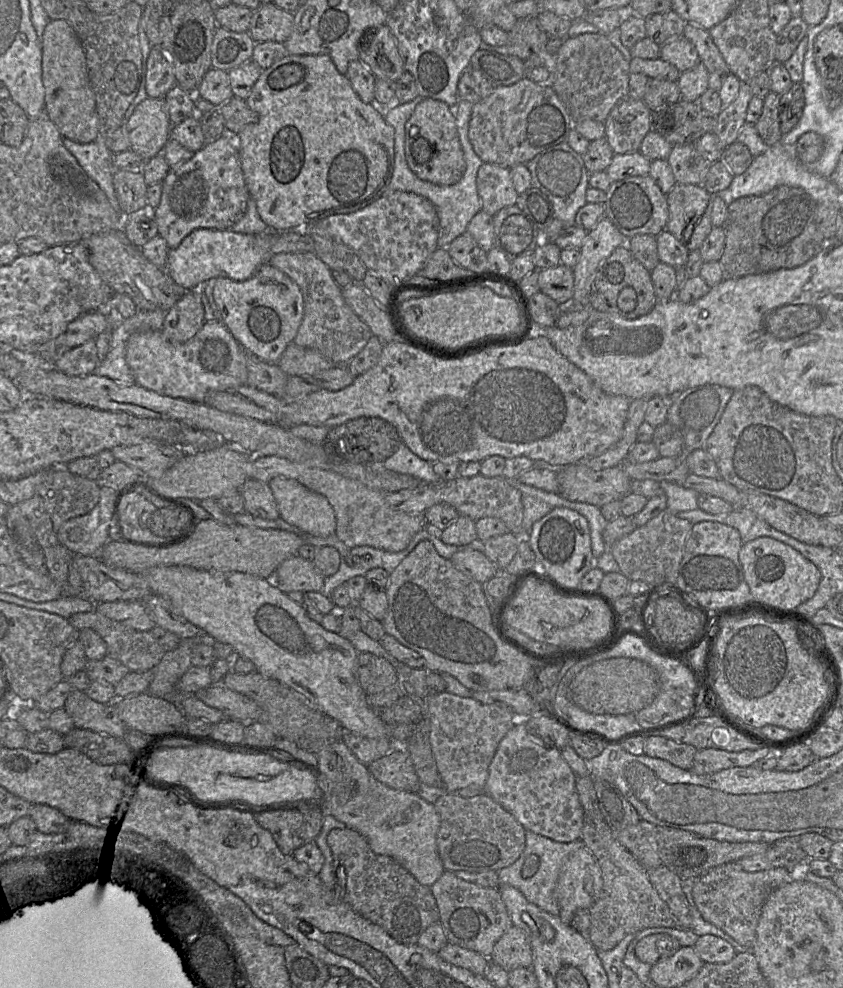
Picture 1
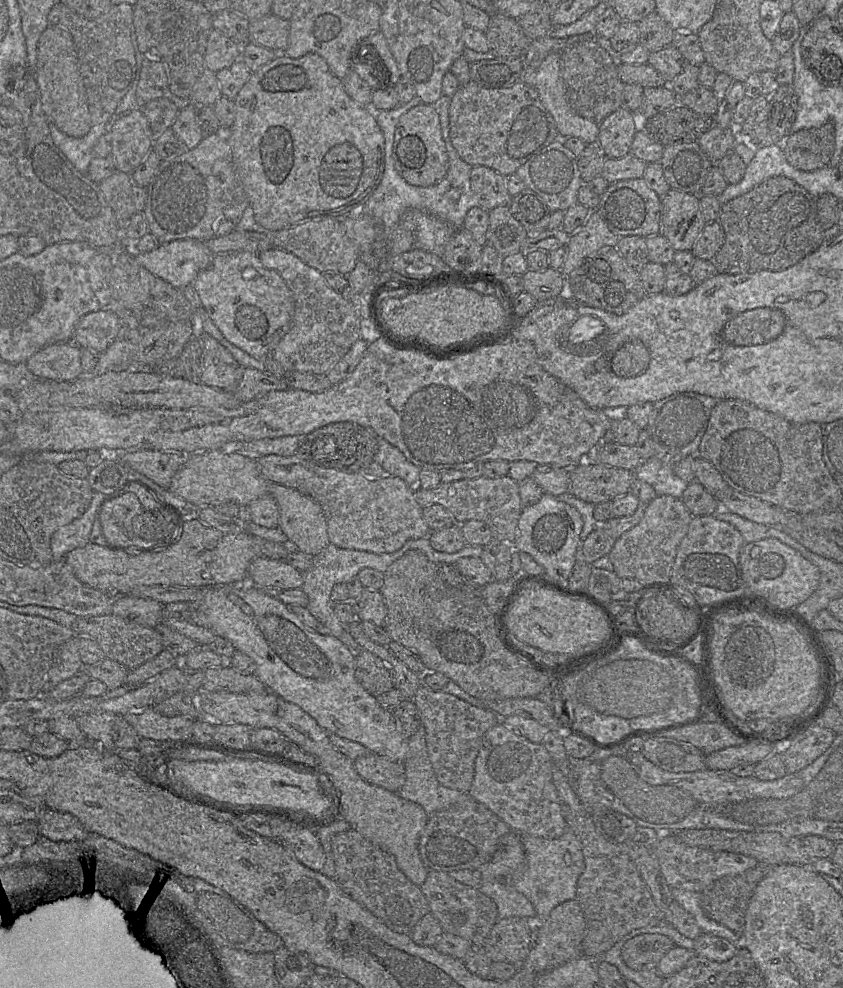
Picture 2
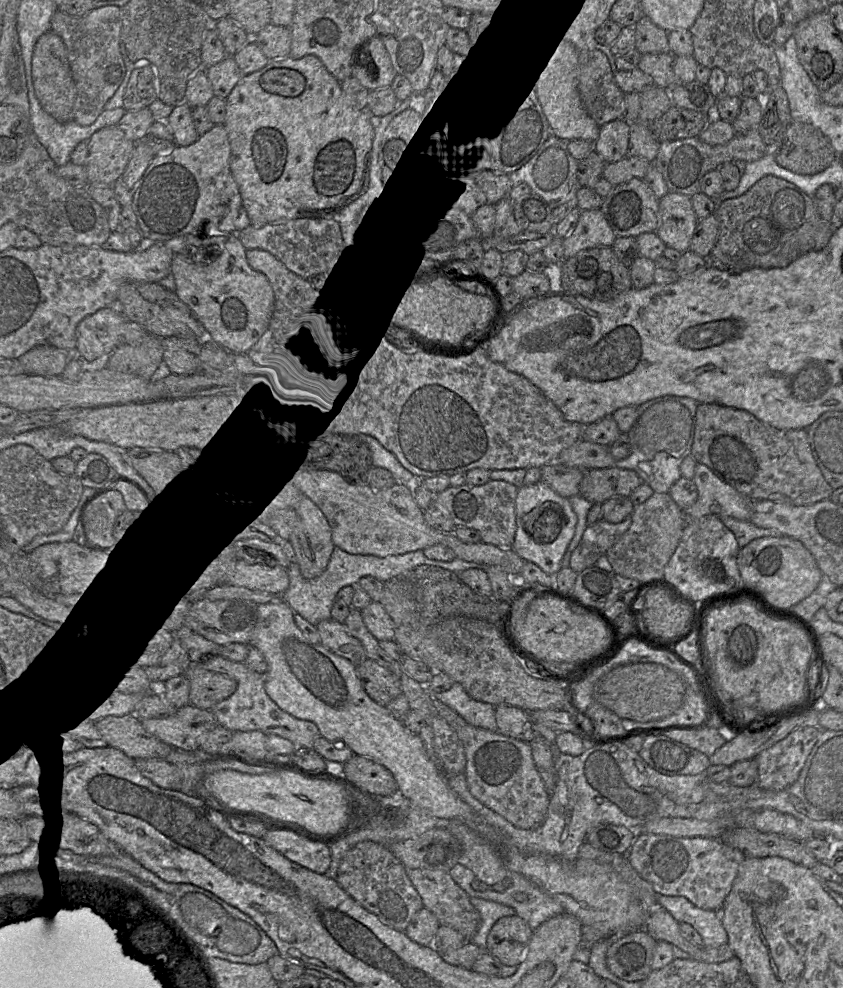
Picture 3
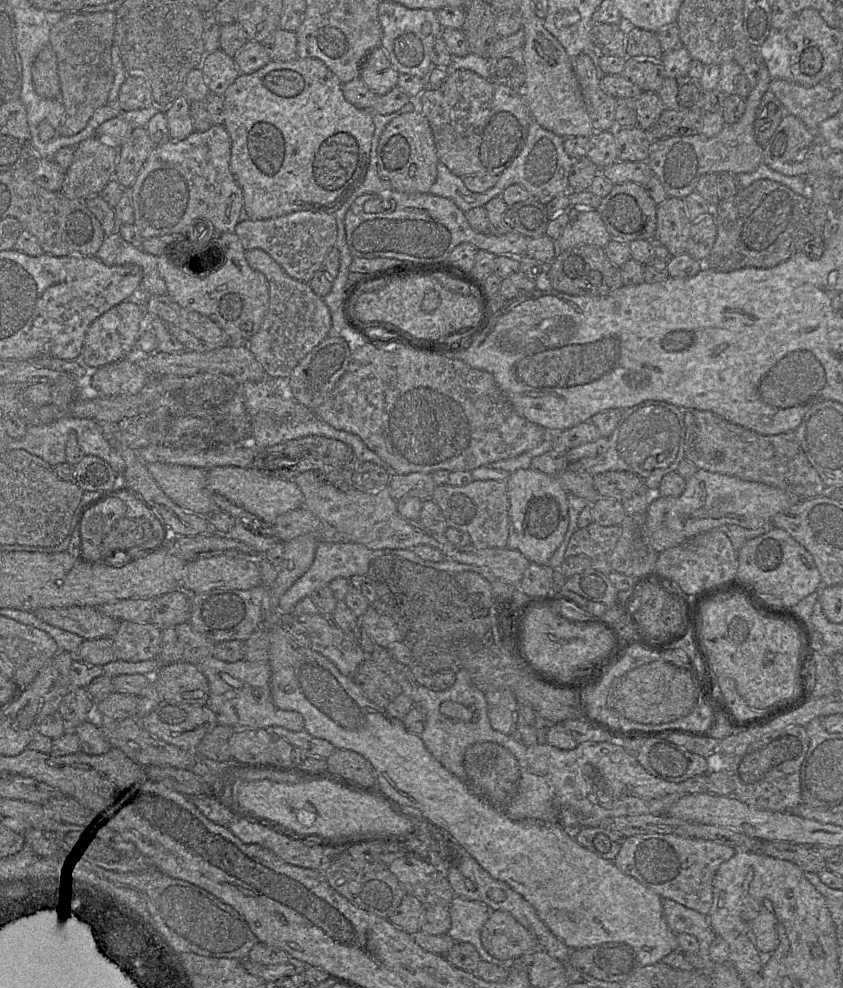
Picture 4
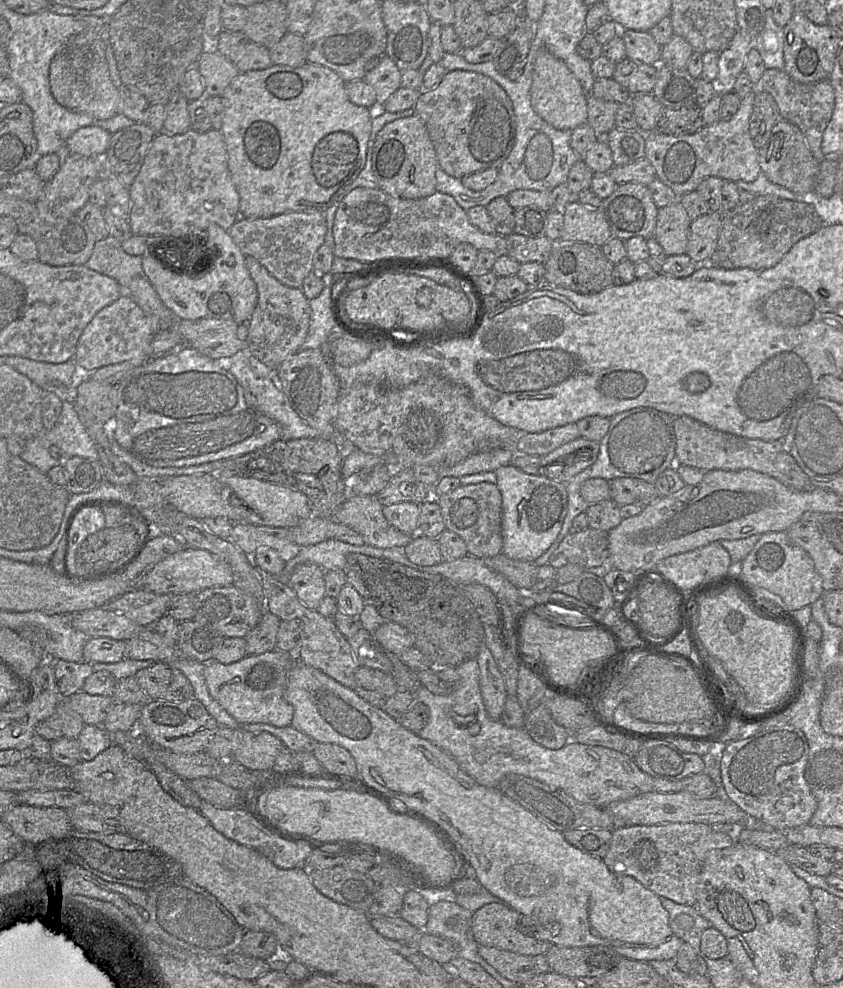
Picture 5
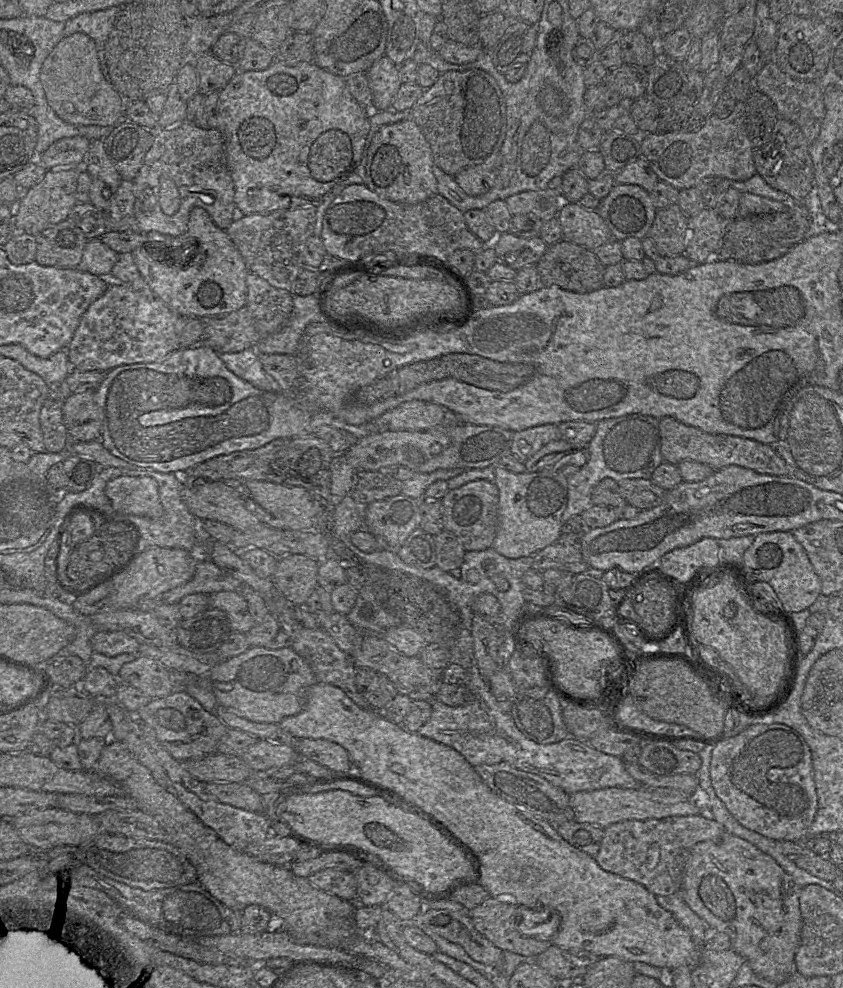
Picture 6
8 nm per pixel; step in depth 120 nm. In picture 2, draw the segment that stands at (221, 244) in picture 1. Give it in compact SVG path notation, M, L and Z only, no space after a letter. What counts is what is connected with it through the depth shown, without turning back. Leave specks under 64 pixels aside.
M195 239L174 240L160 244L151 252L135 254L135 259L141 266L178 289L190 285L202 270L211 265L213 257L214 254L208 249L205 241Z

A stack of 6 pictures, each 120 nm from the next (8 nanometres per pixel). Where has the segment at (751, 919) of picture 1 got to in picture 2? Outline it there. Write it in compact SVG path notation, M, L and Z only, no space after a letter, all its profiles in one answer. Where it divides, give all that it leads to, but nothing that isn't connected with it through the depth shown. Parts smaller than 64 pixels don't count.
M758 865L737 875L723 876L701 892L701 907L712 920L741 935L745 915L757 884L768 866Z

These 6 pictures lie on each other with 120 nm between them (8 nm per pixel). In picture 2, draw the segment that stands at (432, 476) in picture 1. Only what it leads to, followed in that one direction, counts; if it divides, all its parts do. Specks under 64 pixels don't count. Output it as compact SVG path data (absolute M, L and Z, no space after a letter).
M378 436L378 450L374 461L383 467L386 475L399 477L410 487L418 484L421 469L409 462L397 447L380 436Z

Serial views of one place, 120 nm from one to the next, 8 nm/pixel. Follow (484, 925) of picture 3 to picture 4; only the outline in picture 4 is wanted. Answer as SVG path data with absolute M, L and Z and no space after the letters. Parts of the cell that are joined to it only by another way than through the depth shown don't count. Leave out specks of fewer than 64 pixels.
M455 896L448 906L448 911L451 919L450 928L446 933L448 936L456 942L471 944L478 952L481 961L509 964L494 959L486 952L481 943L481 928L492 914L493 909L483 902L469 901Z

